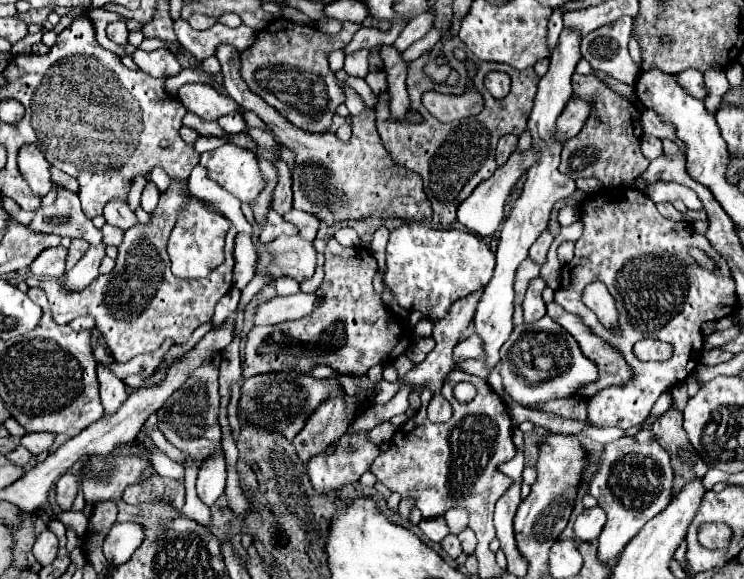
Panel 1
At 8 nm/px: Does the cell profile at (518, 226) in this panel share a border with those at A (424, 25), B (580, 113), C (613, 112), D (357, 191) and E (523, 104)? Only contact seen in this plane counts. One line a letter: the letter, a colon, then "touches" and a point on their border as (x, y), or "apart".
A: apart
B: touches (558, 117)
C: touches (560, 161)
D: apart
E: touches (533, 102)

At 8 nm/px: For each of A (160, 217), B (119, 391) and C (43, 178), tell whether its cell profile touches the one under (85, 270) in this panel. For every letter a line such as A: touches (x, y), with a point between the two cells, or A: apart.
A: touches (76, 291)
B: apart
C: apart

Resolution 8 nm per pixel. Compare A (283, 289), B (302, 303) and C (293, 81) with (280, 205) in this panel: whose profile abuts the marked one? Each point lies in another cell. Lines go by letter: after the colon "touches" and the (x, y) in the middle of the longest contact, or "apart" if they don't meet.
A: apart
B: apart
C: apart

